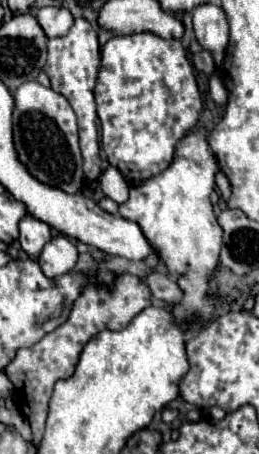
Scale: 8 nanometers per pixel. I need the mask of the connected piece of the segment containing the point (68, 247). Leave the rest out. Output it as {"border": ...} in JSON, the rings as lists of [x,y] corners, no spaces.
{"border":[[[55,234],[39,254],[39,266],[45,276],[57,278],[61,274],[67,274],[73,270],[77,262],[77,248],[71,242],[71,238],[63,234]]]}

